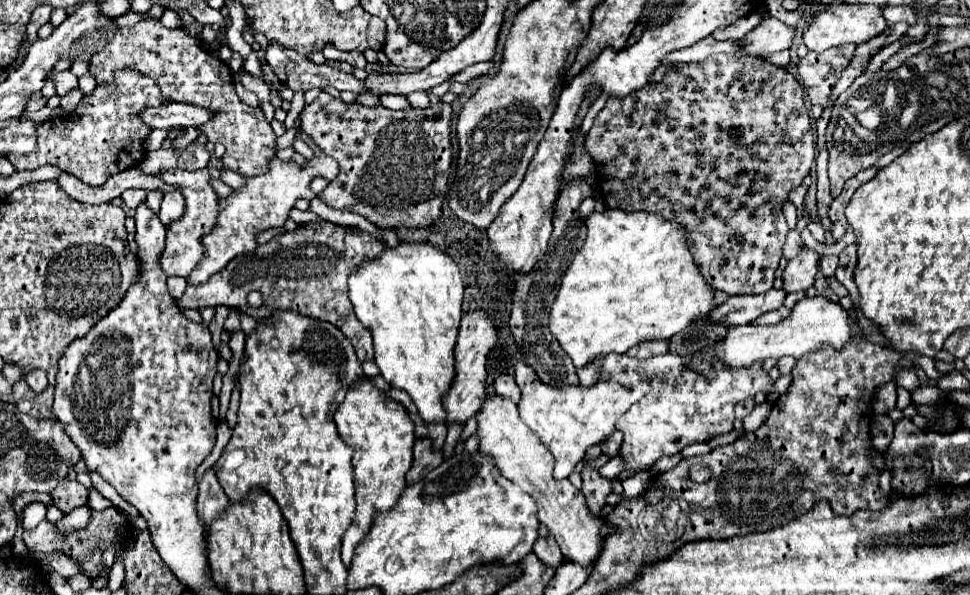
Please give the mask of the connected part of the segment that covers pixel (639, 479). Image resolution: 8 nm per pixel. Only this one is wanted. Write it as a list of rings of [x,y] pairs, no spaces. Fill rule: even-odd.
[[[642,472],[642,474],[634,474],[634,476],[628,476],[622,480],[622,486],[624,486],[624,496],[638,496],[646,490],[648,486],[648,472]]]

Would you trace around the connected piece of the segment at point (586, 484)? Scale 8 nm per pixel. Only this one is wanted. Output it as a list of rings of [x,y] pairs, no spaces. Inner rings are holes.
[[[584,464],[582,470],[582,492],[586,494],[586,502],[590,510],[600,514],[600,508],[606,504],[606,494],[610,490],[610,480],[604,478],[592,464]]]

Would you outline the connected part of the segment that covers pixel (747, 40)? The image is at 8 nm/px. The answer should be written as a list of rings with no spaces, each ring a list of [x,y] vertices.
[[[768,16],[764,18],[750,34],[738,40],[738,46],[748,54],[756,58],[764,58],[766,54],[774,54],[780,50],[790,48],[794,38],[794,28],[782,24],[780,20]]]

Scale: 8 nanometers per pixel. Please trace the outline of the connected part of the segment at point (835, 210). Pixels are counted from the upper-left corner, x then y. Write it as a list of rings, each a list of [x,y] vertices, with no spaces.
[[[872,166],[872,168],[868,168],[868,170],[862,170],[862,174],[856,174],[854,178],[850,178],[850,182],[846,182],[842,194],[840,194],[838,198],[834,198],[832,204],[830,204],[830,208],[828,208],[828,216],[830,216],[832,224],[834,224],[834,222],[840,222],[840,224],[846,226],[846,228],[850,226],[848,220],[846,220],[846,216],[844,216],[844,208],[850,204],[850,200],[852,200],[854,192],[858,190],[858,186],[864,184],[864,182],[868,182],[870,178],[874,178],[876,172],[878,172],[878,168]]]

